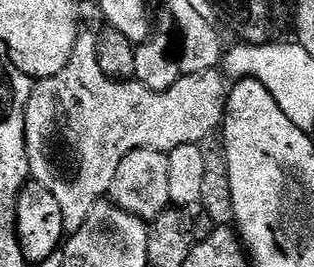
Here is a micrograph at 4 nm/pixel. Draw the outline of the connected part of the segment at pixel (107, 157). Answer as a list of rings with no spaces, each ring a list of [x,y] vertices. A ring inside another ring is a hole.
[[[90,33],[78,34],[71,61],[55,77],[38,79],[25,110],[25,140],[32,182],[51,189],[59,209],[63,213],[66,232],[83,229],[83,221],[91,213],[96,203],[108,196],[115,181],[115,169],[119,161],[135,149],[155,149],[166,153],[179,145],[198,145],[214,134],[217,126],[222,126],[227,102],[227,79],[220,70],[212,70],[194,75],[184,75],[169,91],[152,91],[136,81],[118,81],[107,77],[99,69],[97,56],[97,36]]]

